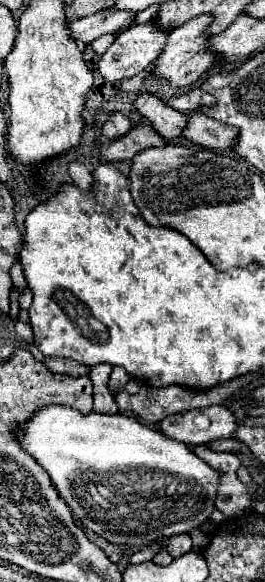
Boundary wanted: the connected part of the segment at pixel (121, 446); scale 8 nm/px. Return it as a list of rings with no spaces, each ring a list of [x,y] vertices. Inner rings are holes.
[[[47,406],[23,426],[19,440],[23,442],[23,448],[47,470],[57,492],[69,504],[75,520],[85,530],[95,532],[111,544],[127,546],[133,552],[141,550],[147,542],[201,526],[215,510],[221,472],[201,460],[187,444],[159,434],[137,418],[97,412],[83,416],[69,406]]]

